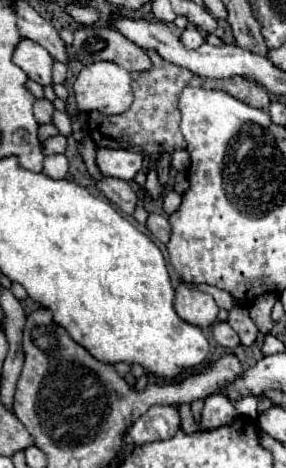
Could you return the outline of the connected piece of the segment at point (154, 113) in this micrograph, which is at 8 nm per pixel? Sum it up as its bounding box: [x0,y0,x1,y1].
[87,49,269,185]

